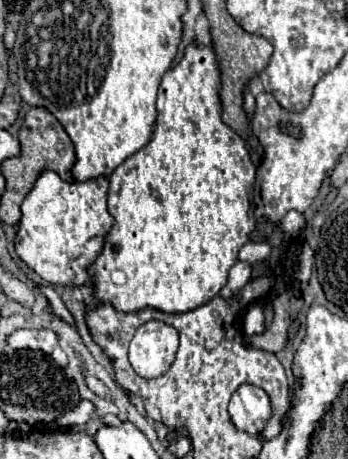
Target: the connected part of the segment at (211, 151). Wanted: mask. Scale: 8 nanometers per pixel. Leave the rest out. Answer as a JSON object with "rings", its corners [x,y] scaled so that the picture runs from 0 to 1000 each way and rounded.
{"rings":[[[566,87],[549,92],[526,109],[520,135],[503,139],[497,148],[486,148],[468,161],[463,187],[457,187],[457,214],[451,214],[457,253],[451,253],[445,292],[440,292],[434,309],[422,318],[411,318],[405,327],[394,327],[388,336],[376,336],[313,383],[313,466],[330,475],[330,488],[313,501],[313,510],[302,514],[296,549],[284,553],[284,562],[256,584],[261,606],[267,606],[261,619],[273,627],[273,645],[284,649],[290,662],[319,662],[319,667],[330,667],[336,675],[353,675],[353,680],[405,675],[411,667],[445,667],[451,675],[503,684],[503,680],[526,680],[526,675],[555,675],[560,667],[601,658],[652,619],[652,597],[658,597],[664,580],[681,571],[681,549],[698,532],[710,532],[710,523],[716,523],[710,510],[733,497],[733,475],[721,471],[727,449],[721,449],[721,427],[716,427],[721,414],[727,414],[727,397],[733,397],[733,357],[716,344],[716,331],[704,322],[698,301],[635,261],[629,192],[635,192],[635,148],[629,148],[629,135],[624,135],[624,122],[618,122],[618,105],[606,96],[578,105]]]}

